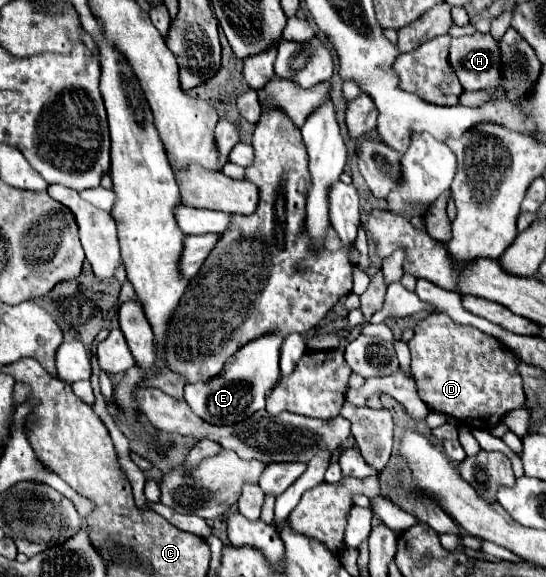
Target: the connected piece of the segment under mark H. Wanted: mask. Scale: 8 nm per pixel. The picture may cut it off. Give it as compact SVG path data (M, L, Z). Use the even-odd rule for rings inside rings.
M489 32L453 38L449 60L465 90L497 88L501 84L501 48Z

